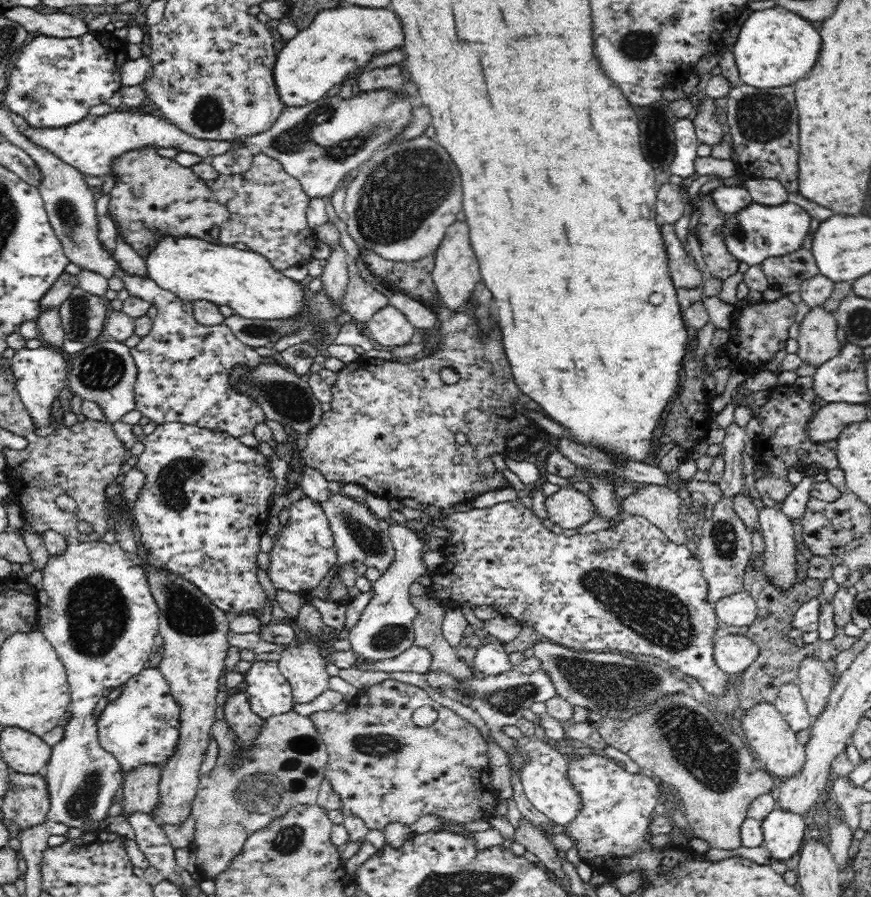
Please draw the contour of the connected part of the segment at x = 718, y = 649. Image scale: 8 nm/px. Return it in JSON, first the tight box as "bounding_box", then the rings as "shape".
{"bounding_box":[714,633,758,677],"shape":[[[721,633],[714,643],[716,665],[730,677],[738,677],[756,660],[758,645],[746,635]]]}

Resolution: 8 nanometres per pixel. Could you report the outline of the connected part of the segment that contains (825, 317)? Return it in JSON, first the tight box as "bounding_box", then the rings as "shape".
{"bounding_box":[797,305,840,366],"shape":[[[822,305],[811,307],[800,324],[797,354],[802,361],[820,366],[840,352],[836,313]]]}

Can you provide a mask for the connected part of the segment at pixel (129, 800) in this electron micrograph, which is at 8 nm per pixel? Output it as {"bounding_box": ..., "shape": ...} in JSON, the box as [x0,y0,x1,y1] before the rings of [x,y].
{"bounding_box":[123,763,161,818],"shape":[[[156,763],[141,764],[126,773],[123,780],[123,814],[128,818],[134,812],[154,816],[159,804],[161,768]]]}

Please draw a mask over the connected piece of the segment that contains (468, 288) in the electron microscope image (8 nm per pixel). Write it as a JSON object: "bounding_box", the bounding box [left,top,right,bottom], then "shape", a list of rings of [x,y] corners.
{"bounding_box":[431,221,481,311],"shape":[[[456,221],[448,226],[444,238],[436,248],[434,270],[431,275],[434,285],[440,293],[442,303],[450,311],[462,310],[470,299],[474,287],[481,281],[480,265],[478,265],[478,257],[470,244],[469,228],[466,221]]]}

